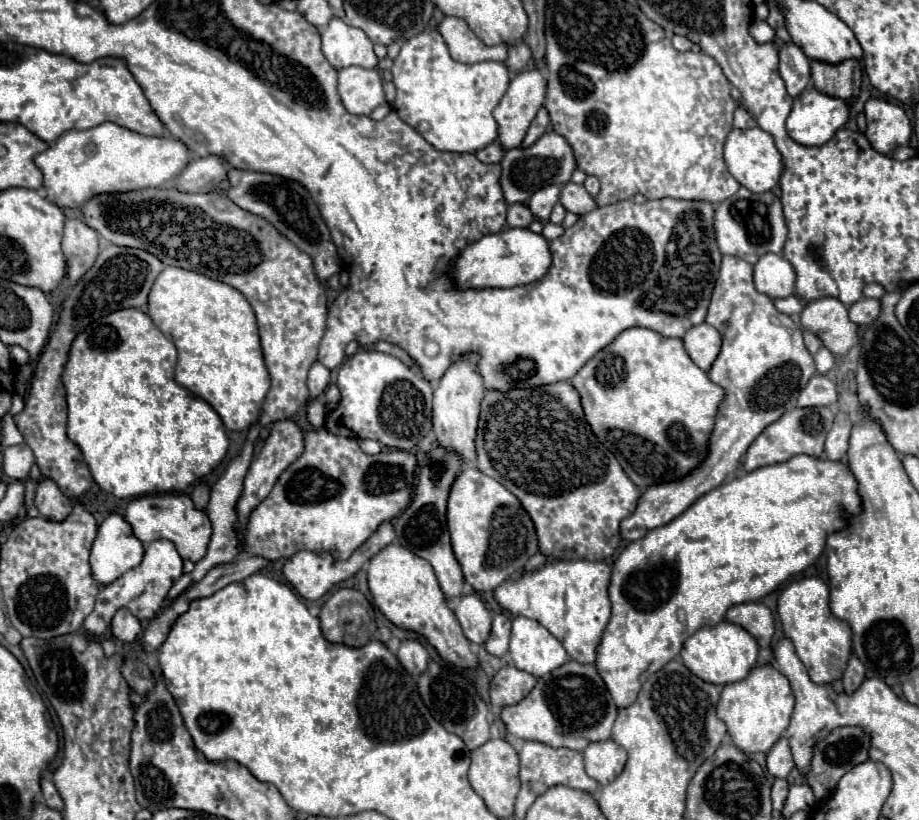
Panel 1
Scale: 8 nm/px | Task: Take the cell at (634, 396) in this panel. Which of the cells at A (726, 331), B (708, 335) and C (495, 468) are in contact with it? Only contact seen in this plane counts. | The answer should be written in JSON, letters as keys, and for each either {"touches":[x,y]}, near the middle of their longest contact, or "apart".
{"A":{"touches":[708,436]},"B":{"touches":[690,357]},"C":{"touches":[600,441]}}

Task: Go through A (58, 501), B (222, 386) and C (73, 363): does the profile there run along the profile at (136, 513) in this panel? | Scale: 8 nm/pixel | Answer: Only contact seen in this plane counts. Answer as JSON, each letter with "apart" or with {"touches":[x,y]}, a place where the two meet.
{"A":"apart","B":"apart","C":{"touches":[156,492]}}

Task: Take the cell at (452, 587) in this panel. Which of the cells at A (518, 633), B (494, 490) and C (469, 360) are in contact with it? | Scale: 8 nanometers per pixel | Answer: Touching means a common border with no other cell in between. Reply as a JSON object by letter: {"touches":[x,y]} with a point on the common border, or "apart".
{"A":"apart","B":{"touches":[448,530]},"C":{"touches":[450,451]}}

